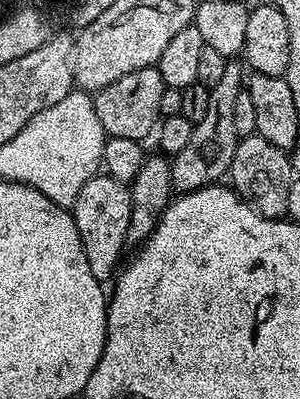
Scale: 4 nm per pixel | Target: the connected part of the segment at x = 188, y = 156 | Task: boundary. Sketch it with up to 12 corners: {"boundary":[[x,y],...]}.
{"boundary":[[227,61],[209,86],[204,120],[173,155],[175,191],[199,190],[229,175],[239,140],[236,96],[243,67]]}

